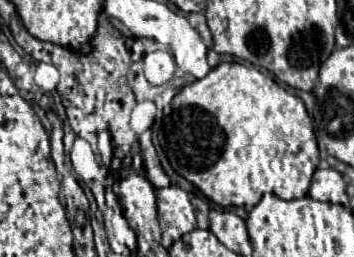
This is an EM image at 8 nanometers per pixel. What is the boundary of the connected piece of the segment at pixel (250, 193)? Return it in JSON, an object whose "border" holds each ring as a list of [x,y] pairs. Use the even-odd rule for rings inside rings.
{"border":[[[220,63],[218,67],[214,67],[204,79],[198,79],[186,87],[180,89],[178,95],[174,95],[172,99],[172,113],[166,117],[164,121],[164,135],[166,135],[166,157],[172,165],[172,169],[182,175],[184,179],[188,179],[190,183],[194,183],[204,197],[208,197],[210,201],[214,201],[220,207],[244,207],[246,211],[250,211],[264,193],[274,193],[280,199],[300,199],[306,197],[308,193],[308,185],[312,179],[312,173],[316,171],[320,157],[318,157],[318,145],[316,145],[316,137],[314,137],[314,129],[312,129],[312,121],[306,113],[306,107],[302,103],[300,97],[288,93],[284,87],[280,87],[270,75],[258,71],[256,67],[246,67],[242,63]]]}

